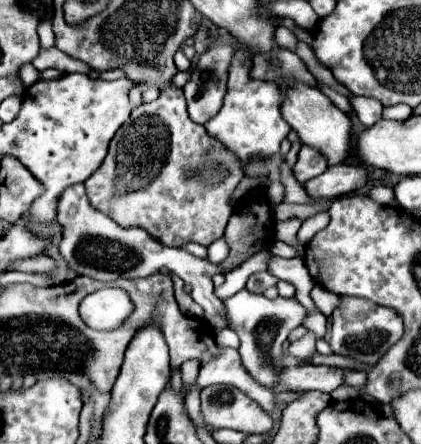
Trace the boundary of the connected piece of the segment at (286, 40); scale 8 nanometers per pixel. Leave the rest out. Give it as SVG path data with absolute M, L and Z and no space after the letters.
M278 26L276 30L274 30L274 42L278 44L278 46L282 46L282 48L288 48L288 50L296 50L296 36L290 32L290 30L286 30L286 28L282 28L282 26Z

